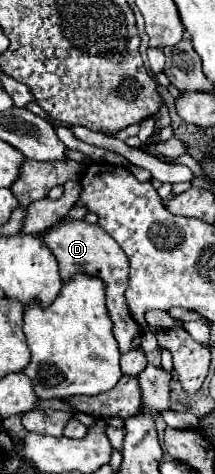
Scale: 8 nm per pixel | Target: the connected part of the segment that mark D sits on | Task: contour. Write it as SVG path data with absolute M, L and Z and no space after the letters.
M61 220L57 226L51 226L41 234L43 242L49 246L49 250L55 254L61 270L61 278L67 282L75 274L85 272L99 276L105 282L105 294L107 294L107 310L113 320L113 334L119 342L119 350L127 352L129 348L137 346L141 342L141 330L135 324L135 320L129 314L127 302L125 302L125 290L129 280L129 260L125 252L115 244L115 240L99 226L99 224L87 224L85 220Z

